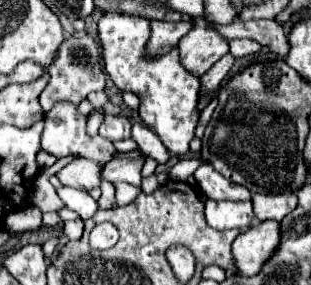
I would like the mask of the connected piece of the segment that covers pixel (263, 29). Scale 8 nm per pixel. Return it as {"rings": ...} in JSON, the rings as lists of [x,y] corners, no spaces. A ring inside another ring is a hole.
{"rings":[[[235,20],[233,24],[227,26],[215,26],[223,38],[233,40],[233,38],[253,38],[261,46],[271,48],[279,58],[287,58],[289,54],[289,42],[285,38],[285,32],[279,22],[275,20],[251,20],[251,22],[241,22]]]}

